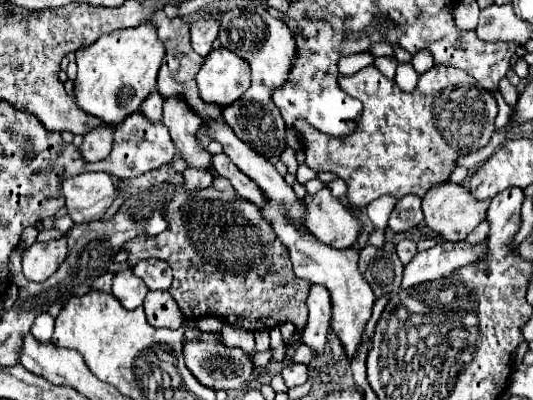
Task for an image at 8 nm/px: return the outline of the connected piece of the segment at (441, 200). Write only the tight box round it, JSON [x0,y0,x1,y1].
[421,181,489,243]

